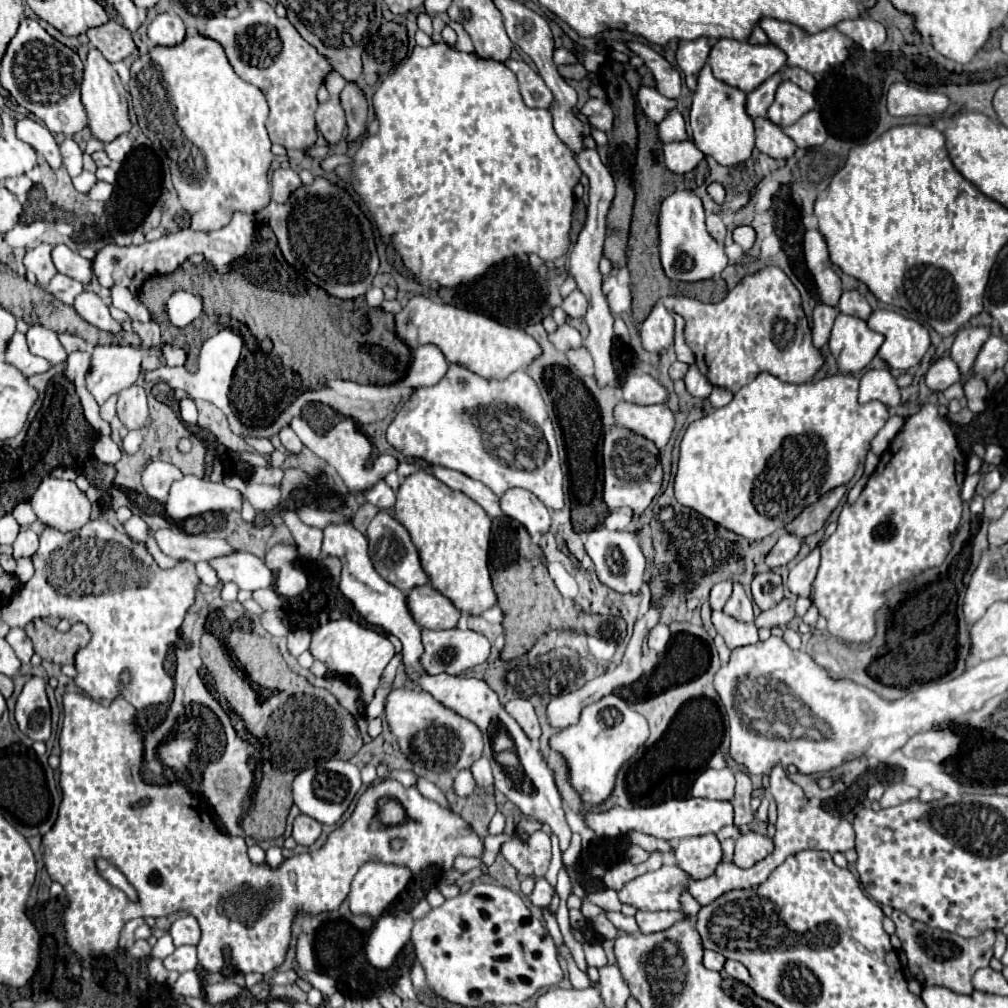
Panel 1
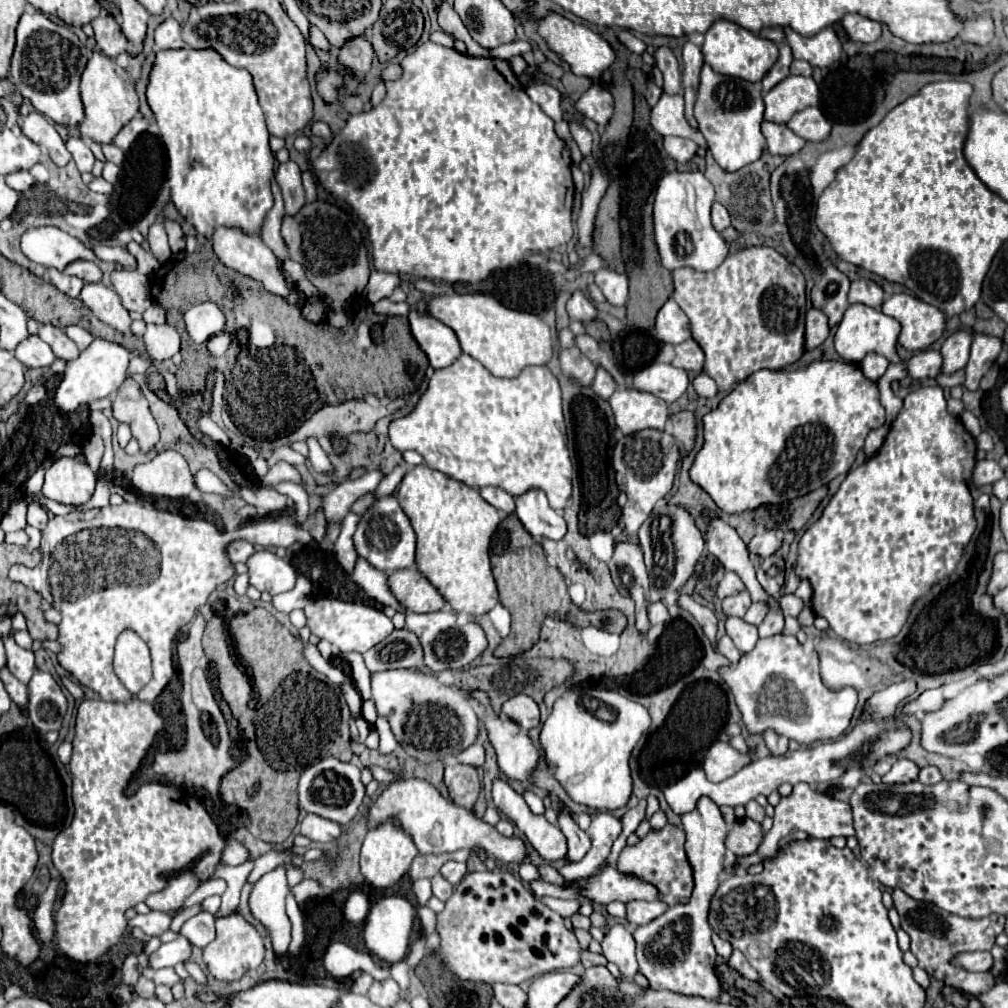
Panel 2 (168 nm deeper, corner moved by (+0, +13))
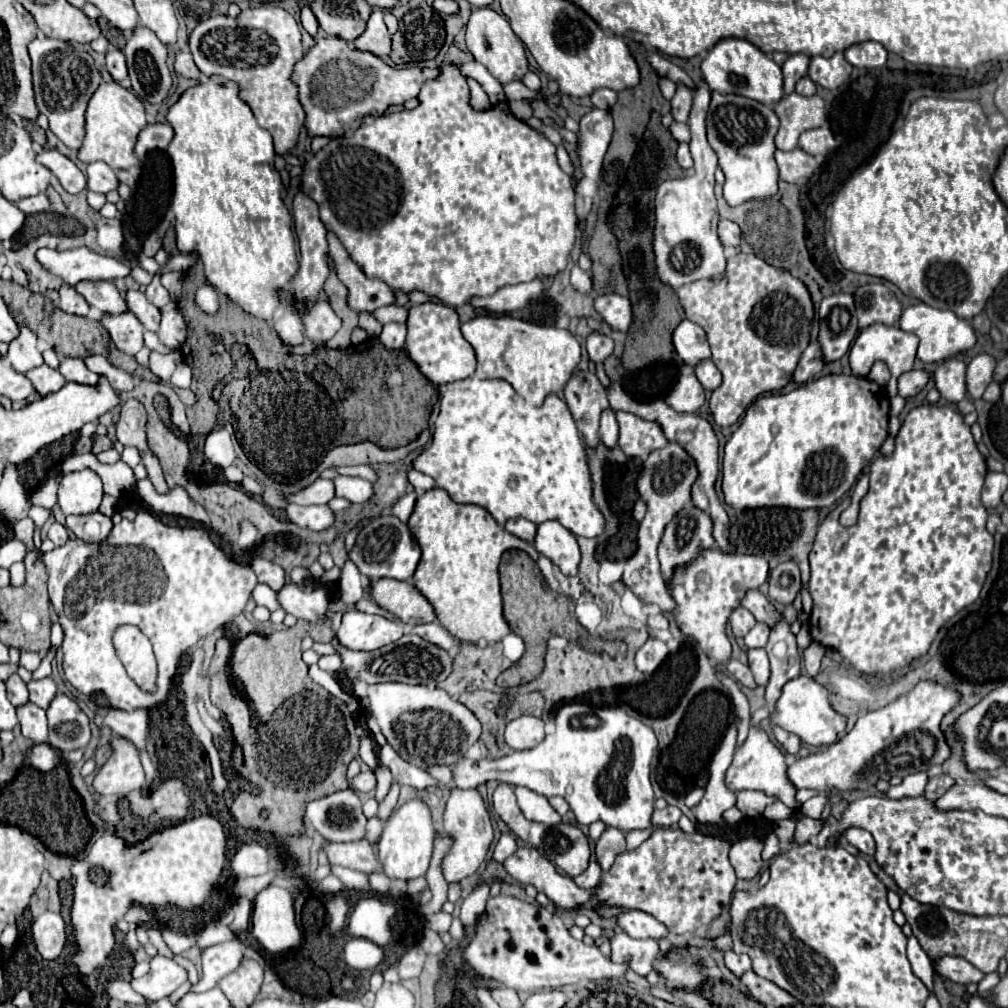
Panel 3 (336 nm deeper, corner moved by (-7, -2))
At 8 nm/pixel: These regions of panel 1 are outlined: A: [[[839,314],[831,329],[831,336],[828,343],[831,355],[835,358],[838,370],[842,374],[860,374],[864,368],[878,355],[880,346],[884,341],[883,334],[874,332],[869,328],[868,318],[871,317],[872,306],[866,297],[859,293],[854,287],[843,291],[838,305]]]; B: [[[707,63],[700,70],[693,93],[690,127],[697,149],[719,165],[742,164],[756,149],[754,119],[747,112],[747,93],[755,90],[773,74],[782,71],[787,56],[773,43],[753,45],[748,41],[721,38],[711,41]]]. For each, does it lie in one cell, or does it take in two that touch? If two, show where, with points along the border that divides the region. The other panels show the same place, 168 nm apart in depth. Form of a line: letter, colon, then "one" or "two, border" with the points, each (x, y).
A: two, border (839, 313), (854, 315), (867, 321)
B: two, border (708, 63), (712, 73), (718, 79), (746, 93)

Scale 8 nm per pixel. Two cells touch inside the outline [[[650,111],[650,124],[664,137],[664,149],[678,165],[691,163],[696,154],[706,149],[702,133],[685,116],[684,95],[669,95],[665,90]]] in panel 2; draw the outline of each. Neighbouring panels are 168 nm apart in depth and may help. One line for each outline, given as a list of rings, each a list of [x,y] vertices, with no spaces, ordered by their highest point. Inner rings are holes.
[[[665,90],[650,111],[650,124],[664,138],[668,136],[683,137],[695,141],[701,150],[706,149],[702,133],[694,128],[685,116],[684,95],[669,95]]]
[[[668,136],[664,138],[664,149],[667,155],[672,160],[675,160],[678,165],[683,166],[683,163],[691,163],[696,154],[699,154],[701,148],[692,141],[683,137]]]

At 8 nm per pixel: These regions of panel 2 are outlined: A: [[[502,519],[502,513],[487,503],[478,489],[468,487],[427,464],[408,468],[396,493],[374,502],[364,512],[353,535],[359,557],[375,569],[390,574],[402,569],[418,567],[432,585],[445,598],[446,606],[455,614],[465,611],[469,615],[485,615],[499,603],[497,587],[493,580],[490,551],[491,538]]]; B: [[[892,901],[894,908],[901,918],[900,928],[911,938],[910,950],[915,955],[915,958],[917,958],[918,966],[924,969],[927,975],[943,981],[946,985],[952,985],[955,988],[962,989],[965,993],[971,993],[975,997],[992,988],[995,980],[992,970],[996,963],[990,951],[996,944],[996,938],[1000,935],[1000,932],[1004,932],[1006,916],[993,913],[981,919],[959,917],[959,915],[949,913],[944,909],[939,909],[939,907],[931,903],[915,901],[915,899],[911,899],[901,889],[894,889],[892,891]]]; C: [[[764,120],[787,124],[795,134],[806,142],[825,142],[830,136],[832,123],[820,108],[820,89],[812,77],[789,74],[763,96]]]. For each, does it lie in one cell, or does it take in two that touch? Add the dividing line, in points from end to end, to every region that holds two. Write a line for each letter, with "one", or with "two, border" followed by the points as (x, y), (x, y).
A: two, border (395, 494), (396, 501), (402, 508), (414, 531), (414, 560), (416, 565)
B: two, border (989, 952), (987, 950), (961, 952), (953, 959), (953, 962), (970, 971), (991, 972)
C: two, border (818, 105), (806, 106), (798, 110), (788, 119), (787, 123)

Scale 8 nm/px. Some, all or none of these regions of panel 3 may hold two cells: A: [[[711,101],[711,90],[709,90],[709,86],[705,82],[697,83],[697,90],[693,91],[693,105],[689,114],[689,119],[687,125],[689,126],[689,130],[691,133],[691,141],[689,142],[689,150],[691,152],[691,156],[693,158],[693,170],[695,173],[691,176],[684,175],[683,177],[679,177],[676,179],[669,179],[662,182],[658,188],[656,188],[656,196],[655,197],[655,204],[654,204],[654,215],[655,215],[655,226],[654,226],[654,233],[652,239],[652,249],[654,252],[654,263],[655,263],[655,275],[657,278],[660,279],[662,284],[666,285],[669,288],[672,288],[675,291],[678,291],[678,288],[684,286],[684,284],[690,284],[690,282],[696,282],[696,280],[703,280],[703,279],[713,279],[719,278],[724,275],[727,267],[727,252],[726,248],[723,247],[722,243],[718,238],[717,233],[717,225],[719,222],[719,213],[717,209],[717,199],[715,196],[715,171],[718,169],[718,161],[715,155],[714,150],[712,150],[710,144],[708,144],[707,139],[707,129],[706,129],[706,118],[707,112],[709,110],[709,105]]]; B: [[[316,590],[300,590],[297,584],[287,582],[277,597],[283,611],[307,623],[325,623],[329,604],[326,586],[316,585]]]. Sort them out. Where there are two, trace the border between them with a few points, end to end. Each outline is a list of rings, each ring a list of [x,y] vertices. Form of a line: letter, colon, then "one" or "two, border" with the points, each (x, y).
A: one
B: one

